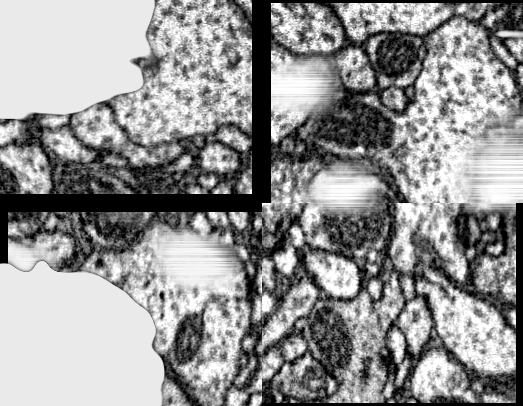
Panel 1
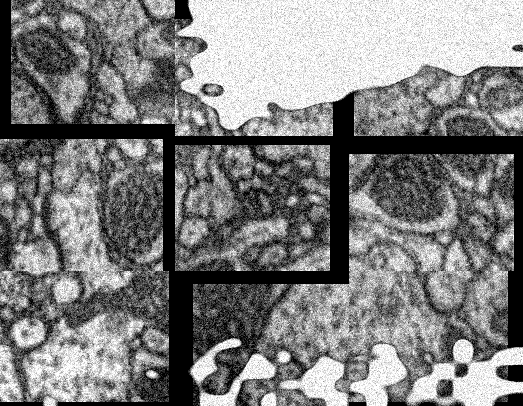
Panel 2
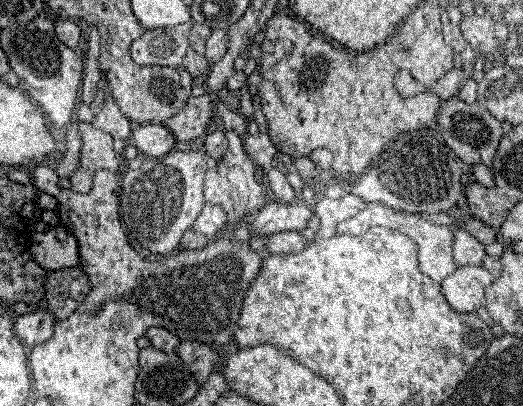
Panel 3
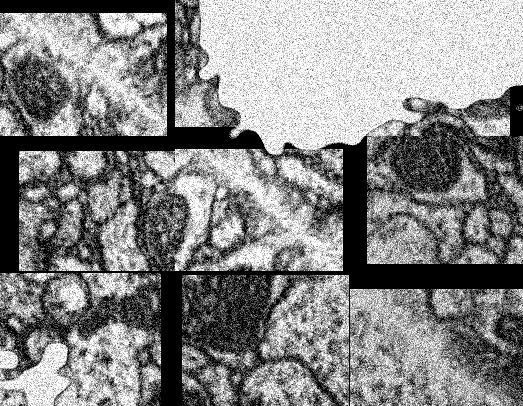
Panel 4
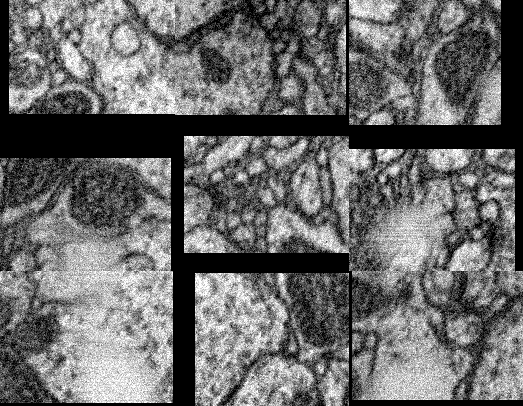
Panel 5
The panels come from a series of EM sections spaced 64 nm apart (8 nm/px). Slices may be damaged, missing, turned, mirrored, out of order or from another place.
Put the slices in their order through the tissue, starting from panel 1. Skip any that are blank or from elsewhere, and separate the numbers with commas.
1, 3, 2, 4, 5

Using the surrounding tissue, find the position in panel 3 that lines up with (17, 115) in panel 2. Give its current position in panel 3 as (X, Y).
(9, 137)

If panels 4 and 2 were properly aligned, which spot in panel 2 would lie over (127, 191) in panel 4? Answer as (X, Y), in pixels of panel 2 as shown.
(87, 167)

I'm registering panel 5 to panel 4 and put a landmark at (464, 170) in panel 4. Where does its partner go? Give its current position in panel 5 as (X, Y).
(64, 209)

